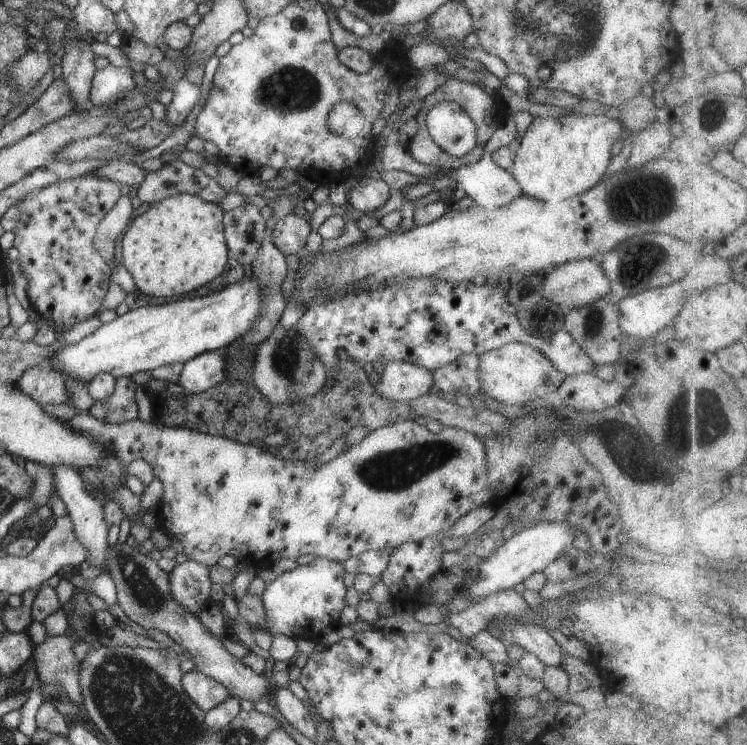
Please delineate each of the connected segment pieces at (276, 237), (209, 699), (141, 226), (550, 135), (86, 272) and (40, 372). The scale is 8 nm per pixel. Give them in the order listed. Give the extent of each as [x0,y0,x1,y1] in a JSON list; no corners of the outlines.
[[272,212,310,254],[181,668,230,714],[121,193,228,298],[509,115,627,205],[13,170,121,326],[18,365,69,406]]

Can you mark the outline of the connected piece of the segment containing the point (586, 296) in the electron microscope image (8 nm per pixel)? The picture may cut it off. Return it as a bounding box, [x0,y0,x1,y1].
[543,259,610,311]

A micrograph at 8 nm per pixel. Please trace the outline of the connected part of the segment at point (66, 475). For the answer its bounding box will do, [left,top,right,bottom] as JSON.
[51,465,109,567]

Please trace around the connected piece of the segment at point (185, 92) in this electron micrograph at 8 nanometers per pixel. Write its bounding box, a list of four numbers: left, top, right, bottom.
[164,79,201,127]

